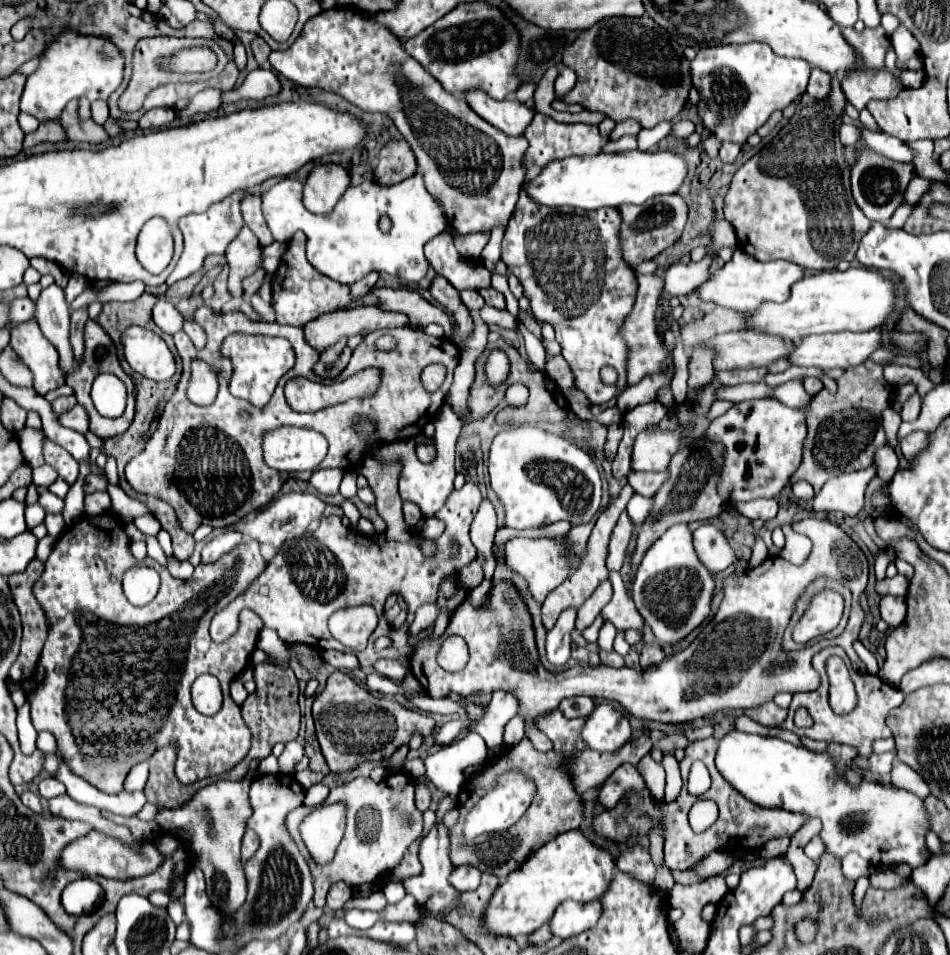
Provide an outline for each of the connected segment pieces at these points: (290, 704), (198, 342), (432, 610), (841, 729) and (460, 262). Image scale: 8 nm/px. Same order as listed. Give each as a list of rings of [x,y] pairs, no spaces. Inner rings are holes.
[[[261,663],[255,667],[255,683],[257,683],[255,693],[251,693],[241,705],[243,719],[253,733],[253,745],[251,745],[251,751],[231,769],[231,781],[244,779],[253,759],[267,757],[275,743],[287,743],[295,739],[299,731],[299,705],[297,705],[299,685],[293,671],[289,667],[285,669],[271,663]],[[269,743],[271,743],[271,749],[269,749]]]
[[[187,319],[187,321],[183,323],[183,331],[191,337],[191,341],[195,343],[197,349],[203,349],[203,347],[205,347],[205,333],[203,333],[203,329],[201,329],[195,321],[189,321],[189,319]]]
[[[437,603],[421,605],[421,607],[417,609],[417,613],[415,613],[415,621],[411,623],[411,633],[419,633],[419,631],[423,631],[423,629],[435,625],[439,613],[443,613],[443,611],[439,609]]]
[[[827,647],[827,649],[823,649],[821,653],[817,653],[817,655],[813,657],[813,667],[821,673],[821,687],[819,687],[817,691],[799,692],[793,695],[789,707],[789,717],[787,717],[785,723],[781,725],[783,729],[789,729],[789,731],[793,731],[793,733],[797,733],[797,735],[807,735],[807,737],[811,737],[811,739],[837,741],[837,743],[855,745],[855,747],[859,749],[859,755],[869,755],[869,753],[871,753],[871,743],[873,743],[873,739],[877,739],[877,737],[891,737],[891,729],[887,727],[885,719],[887,719],[887,715],[889,715],[895,707],[899,707],[899,705],[903,703],[905,695],[901,693],[901,689],[891,687],[891,685],[885,685],[885,681],[881,681],[877,675],[869,675],[869,673],[859,673],[859,671],[855,671],[853,665],[849,663],[845,651],[843,651],[841,647]],[[831,655],[841,657],[841,659],[847,663],[847,667],[849,667],[851,677],[855,677],[853,681],[855,681],[859,705],[857,705],[855,711],[849,713],[849,715],[837,715],[837,713],[833,713],[833,709],[829,707],[829,699],[827,699],[827,697],[829,697],[829,693],[827,693],[827,691],[829,691],[829,679],[827,679],[825,663],[827,663],[827,659],[829,659]],[[799,707],[807,707],[807,711],[811,711],[811,717],[813,717],[813,721],[815,721],[813,727],[809,727],[809,729],[799,729],[799,727],[793,723],[793,713],[795,713]]]
[[[443,231],[425,243],[425,257],[437,275],[443,275],[457,291],[483,289],[491,285],[491,275],[481,261],[473,263],[457,253],[453,237]]]

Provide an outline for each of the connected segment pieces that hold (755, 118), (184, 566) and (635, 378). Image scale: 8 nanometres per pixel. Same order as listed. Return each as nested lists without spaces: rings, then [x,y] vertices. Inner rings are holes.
[[[765,43],[717,45],[697,53],[691,61],[693,85],[701,89],[699,117],[721,141],[745,143],[777,109],[785,109],[793,99],[805,93],[811,67],[803,59],[775,55]],[[737,79],[739,89],[737,91]]]
[[[167,557],[167,571],[177,579],[189,579],[193,575],[193,565],[189,561],[179,561],[175,557]]]
[[[655,273],[651,275],[637,275],[637,281],[639,281],[639,293],[637,293],[637,301],[635,301],[635,307],[631,311],[631,315],[625,319],[625,325],[623,325],[623,337],[625,341],[629,343],[629,349],[631,349],[631,357],[629,357],[629,377],[627,377],[627,383],[629,385],[635,385],[639,383],[645,375],[653,375],[653,373],[661,373],[665,361],[667,361],[667,347],[663,343],[663,339],[659,337],[657,333],[657,325],[655,325],[655,309],[657,309],[657,299],[663,291],[663,279]]]

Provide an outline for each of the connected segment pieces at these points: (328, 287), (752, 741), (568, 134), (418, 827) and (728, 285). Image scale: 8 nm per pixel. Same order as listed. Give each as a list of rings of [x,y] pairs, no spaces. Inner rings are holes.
[[[295,233],[293,241],[289,241],[289,247],[283,255],[283,263],[279,271],[273,275],[273,307],[277,311],[277,323],[281,325],[297,325],[305,327],[309,321],[317,319],[323,313],[331,313],[337,309],[347,309],[353,303],[359,303],[359,297],[351,295],[349,285],[341,285],[337,281],[331,281],[329,277],[321,275],[313,265],[309,265],[305,257],[305,243],[307,237],[303,233]]]
[[[731,731],[719,741],[715,765],[719,773],[747,799],[763,807],[777,807],[787,809],[791,813],[799,813],[807,819],[821,819],[823,829],[819,833],[825,853],[843,859],[847,853],[857,853],[867,859],[873,867],[897,867],[907,865],[911,869],[921,867],[929,861],[931,851],[925,843],[925,835],[931,827],[931,817],[925,809],[921,797],[907,789],[899,789],[893,783],[877,783],[873,779],[863,777],[857,785],[849,783],[845,773],[839,771],[835,759],[829,753],[815,753],[807,747],[799,747],[781,739],[749,735],[741,731]]]
[[[537,113],[533,117],[533,121],[529,123],[529,127],[525,129],[525,139],[529,141],[529,149],[525,151],[525,157],[523,157],[523,167],[527,169],[527,175],[525,175],[525,183],[531,183],[547,163],[551,161],[559,161],[559,159],[565,159],[565,157],[573,157],[573,155],[599,155],[603,153],[603,147],[607,145],[607,137],[603,137],[599,133],[599,129],[595,125],[585,125],[585,123],[575,123],[575,125],[565,125],[565,123],[557,123],[553,119],[549,119],[547,115],[541,115]]]
[[[389,773],[381,783],[375,783],[371,777],[357,777],[347,785],[333,787],[329,797],[325,799],[325,805],[333,803],[345,803],[347,829],[329,865],[311,863],[315,879],[315,907],[325,907],[325,895],[329,887],[337,881],[345,881],[349,887],[359,887],[363,883],[375,883],[383,875],[391,873],[395,867],[399,867],[405,851],[413,841],[421,837],[423,831],[423,813],[415,807],[413,781],[405,773]],[[403,811],[411,811],[413,815],[409,831],[401,829],[399,825],[399,815]]]
[[[737,249],[733,253],[731,261],[727,261],[721,269],[717,269],[699,287],[699,293],[701,293],[703,301],[711,301],[711,303],[717,303],[721,307],[735,309],[735,311],[753,313],[765,301],[775,301],[775,303],[787,301],[791,295],[791,285],[803,277],[805,277],[805,269],[799,265],[793,265],[789,261],[767,261],[767,263],[763,263],[763,261],[749,257],[747,253],[741,253],[741,249]]]

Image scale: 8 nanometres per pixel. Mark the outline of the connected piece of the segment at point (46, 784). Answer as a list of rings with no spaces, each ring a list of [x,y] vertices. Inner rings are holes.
[[[47,775],[47,777],[43,777],[41,781],[39,781],[39,793],[41,793],[41,797],[45,797],[45,799],[51,799],[53,795],[59,795],[59,793],[65,793],[65,787],[55,779],[55,777],[51,777],[51,775]]]

